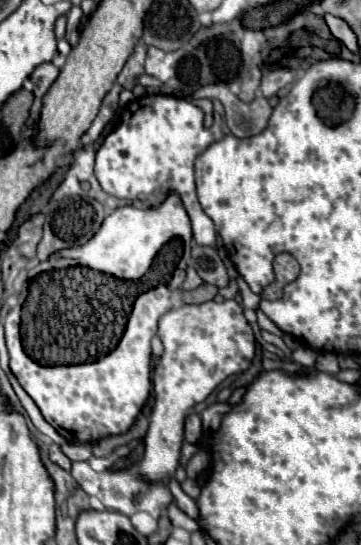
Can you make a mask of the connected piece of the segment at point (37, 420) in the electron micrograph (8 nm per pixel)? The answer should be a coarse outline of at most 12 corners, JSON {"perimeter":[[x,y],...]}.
{"perimeter":[[26,410],[28,418],[42,434],[50,436],[56,444],[64,438],[54,426],[44,420],[40,410]]}

